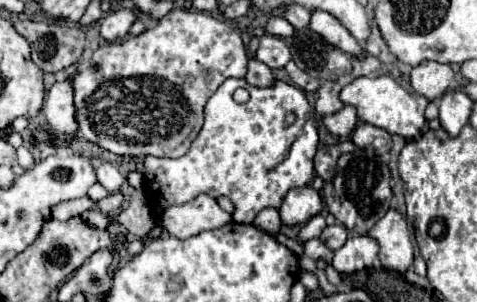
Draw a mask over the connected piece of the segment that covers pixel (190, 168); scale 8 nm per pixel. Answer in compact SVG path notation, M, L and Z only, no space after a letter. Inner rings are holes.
M229 78L209 98L205 106L205 124L185 156L175 160L153 156L145 158L145 188L149 204L157 214L161 214L167 206L189 202L201 192L213 198L227 196L235 204L233 220L241 224L251 224L257 212L261 212L263 208L279 208L289 188L305 186L313 180L313 156L317 152L317 142L319 136L315 130L315 120L311 116L311 106L299 88L281 80L277 80L273 88L255 88L245 80ZM237 88L245 88L249 92L247 102L239 104L233 100L233 92Z

